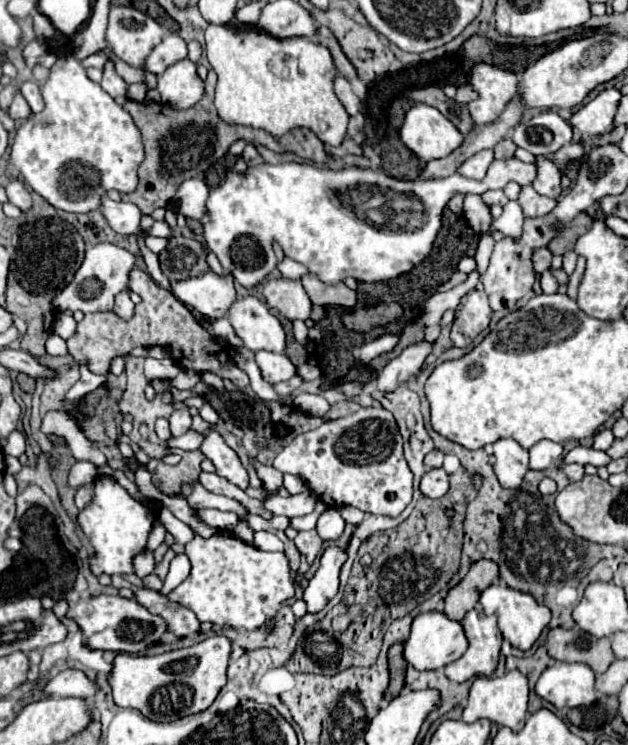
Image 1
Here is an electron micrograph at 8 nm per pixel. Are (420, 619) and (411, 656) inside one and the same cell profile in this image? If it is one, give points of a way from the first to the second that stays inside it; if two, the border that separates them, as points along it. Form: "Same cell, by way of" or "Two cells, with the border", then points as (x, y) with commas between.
Same cell, by way of (420, 638)

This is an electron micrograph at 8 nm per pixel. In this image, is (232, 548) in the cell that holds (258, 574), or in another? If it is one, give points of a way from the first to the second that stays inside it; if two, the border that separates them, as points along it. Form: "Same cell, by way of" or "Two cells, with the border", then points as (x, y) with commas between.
Same cell, by way of (244, 561)

